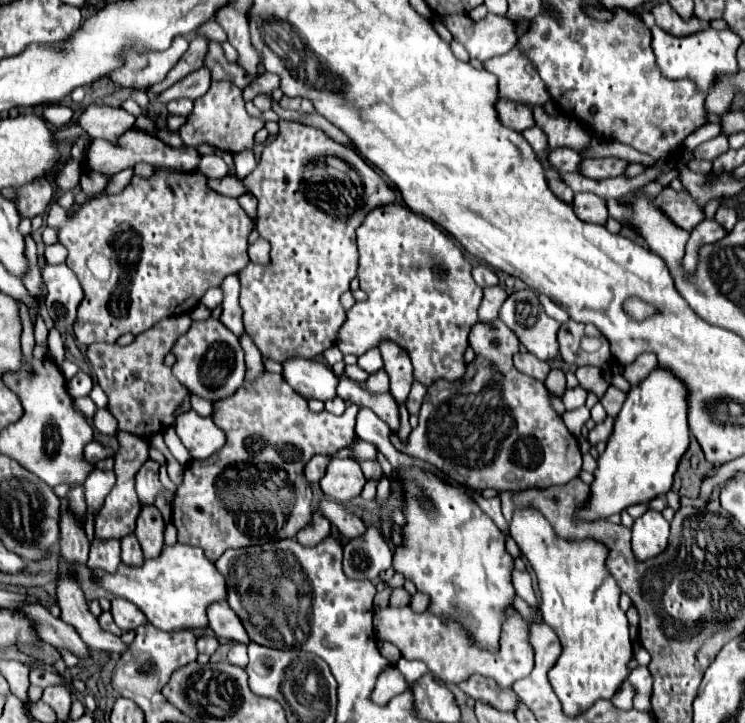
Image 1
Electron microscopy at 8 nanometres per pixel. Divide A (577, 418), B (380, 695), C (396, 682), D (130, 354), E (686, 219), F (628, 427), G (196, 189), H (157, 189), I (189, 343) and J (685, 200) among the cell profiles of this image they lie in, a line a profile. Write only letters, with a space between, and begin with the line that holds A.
A
B C
D
E J
F
G H
I

